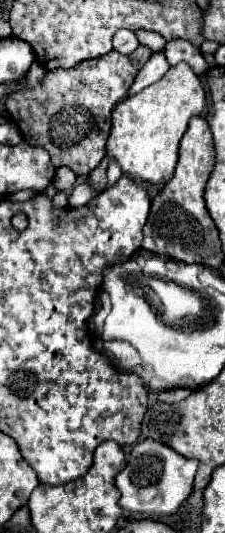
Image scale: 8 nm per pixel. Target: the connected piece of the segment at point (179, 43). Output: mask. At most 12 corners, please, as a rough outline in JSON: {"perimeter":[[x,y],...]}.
{"perimeter":[[187,40],[167,42],[163,54],[171,66],[185,62],[199,76],[209,70],[201,50]]}

